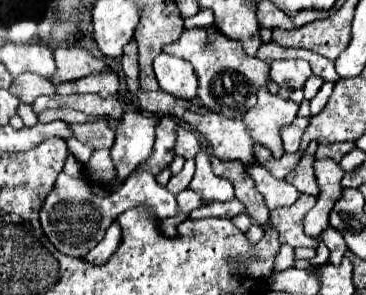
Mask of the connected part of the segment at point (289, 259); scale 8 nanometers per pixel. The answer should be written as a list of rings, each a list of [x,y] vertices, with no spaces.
[[[283,244],[279,254],[277,254],[277,260],[275,260],[275,270],[287,270],[295,264],[295,252],[289,244]]]

